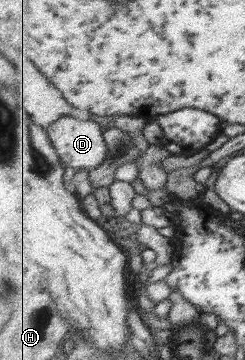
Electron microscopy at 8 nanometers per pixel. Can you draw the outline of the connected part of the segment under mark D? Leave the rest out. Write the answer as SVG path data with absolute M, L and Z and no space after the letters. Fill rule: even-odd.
M69 114L51 124L48 133L64 168L92 172L109 154L105 132L92 120L78 120Z

